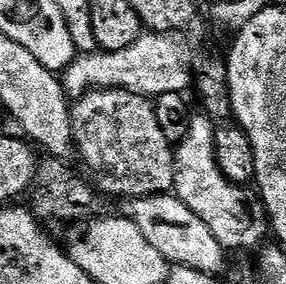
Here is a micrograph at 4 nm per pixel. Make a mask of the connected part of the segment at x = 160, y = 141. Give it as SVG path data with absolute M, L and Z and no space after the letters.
M122 88L91 89L77 97L70 110L72 144L89 170L96 173L97 189L116 197L116 200L157 196L169 193L174 187L174 146L165 138L156 120L154 105L149 97L132 94Z

